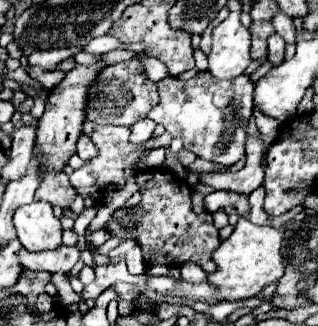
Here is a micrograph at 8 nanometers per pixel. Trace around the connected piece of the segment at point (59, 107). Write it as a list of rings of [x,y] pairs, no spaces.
[[[102,62],[92,64],[92,66],[76,66],[50,92],[50,96],[46,100],[46,112],[38,118],[38,128],[36,128],[36,152],[40,152],[40,164],[44,164],[44,172],[48,172],[48,170],[62,172],[62,168],[68,164],[70,156],[76,152],[76,140],[82,136],[86,94],[100,68],[104,68]]]

